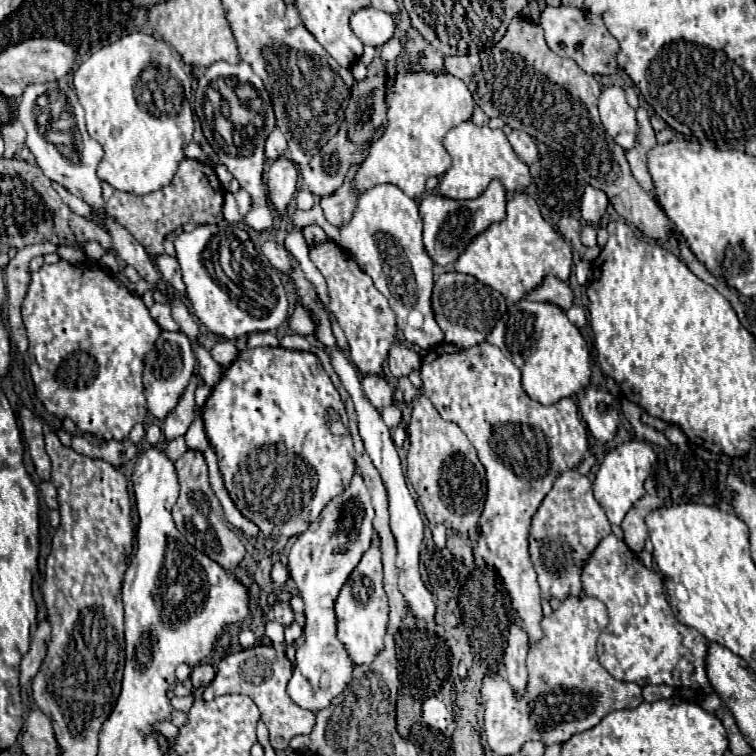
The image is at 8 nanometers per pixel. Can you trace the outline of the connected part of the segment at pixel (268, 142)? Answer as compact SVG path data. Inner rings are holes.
M275 127L265 139L265 155L267 155L267 159L273 161L273 159L285 155L285 149L287 149L287 141L281 135L281 131Z

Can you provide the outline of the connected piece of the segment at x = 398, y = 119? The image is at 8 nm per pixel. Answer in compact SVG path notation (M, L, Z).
M395 71L395 77L389 81L391 85L391 95L389 95L389 111L387 111L387 133L377 139L371 149L367 159L363 161L361 169L355 175L355 191L363 191L369 187L375 187L379 183L395 183L405 195L411 199L421 197L425 193L425 181L429 177L441 177L449 165L451 157L443 149L443 137L447 135L449 129L457 127L459 123L467 121L473 113L473 97L471 91L465 87L465 83L453 75L429 75L429 73L415 73L415 71Z

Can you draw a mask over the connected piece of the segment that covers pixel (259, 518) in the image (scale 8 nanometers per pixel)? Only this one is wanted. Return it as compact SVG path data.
M253 347L253 349L245 349L237 355L237 359L231 363L231 367L227 367L219 379L219 383L211 389L211 395L207 397L205 405L203 405L203 423L205 423L205 433L207 433L207 439L211 443L211 447L215 449L217 453L217 461L219 461L219 471L221 471L221 477L223 477L223 483L225 483L225 489L229 491L229 497L233 499L235 507L249 519L253 521L259 531L263 535L275 535L279 533L279 527L287 525L289 523L289 537L293 535L299 535L303 533L309 523L313 523L313 519L319 517L319 513L325 509L325 505L337 497L341 491L345 491L345 487L349 487L351 483L351 477L355 473L355 449L353 449L353 441L351 441L351 435L333 435L327 427L327 419L325 415L329 411L335 411L343 425L347 425L347 413L345 413L345 405L337 393L337 389L333 387L329 375L323 371L321 367L321 361L309 353L309 351L291 351L291 349L285 349L285 347Z

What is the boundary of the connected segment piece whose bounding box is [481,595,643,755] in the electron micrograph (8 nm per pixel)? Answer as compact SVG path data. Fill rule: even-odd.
M569 595L561 603L561 607L553 611L549 617L543 617L541 621L543 637L539 643L529 645L529 653L527 653L529 681L523 695L519 695L517 689L513 689L511 683L499 671L489 671L483 677L481 705L485 711L485 735L489 737L489 747L493 749L493 753L517 755L521 745L527 741L541 741L547 747L559 745L559 743L565 743L575 733L595 727L607 713L617 709L635 709L639 703L643 703L641 687L637 683L617 681L601 667L595 653L595 643L601 633L601 623L597 621L599 617L607 619L605 605L599 599L573 597L573 595Z

